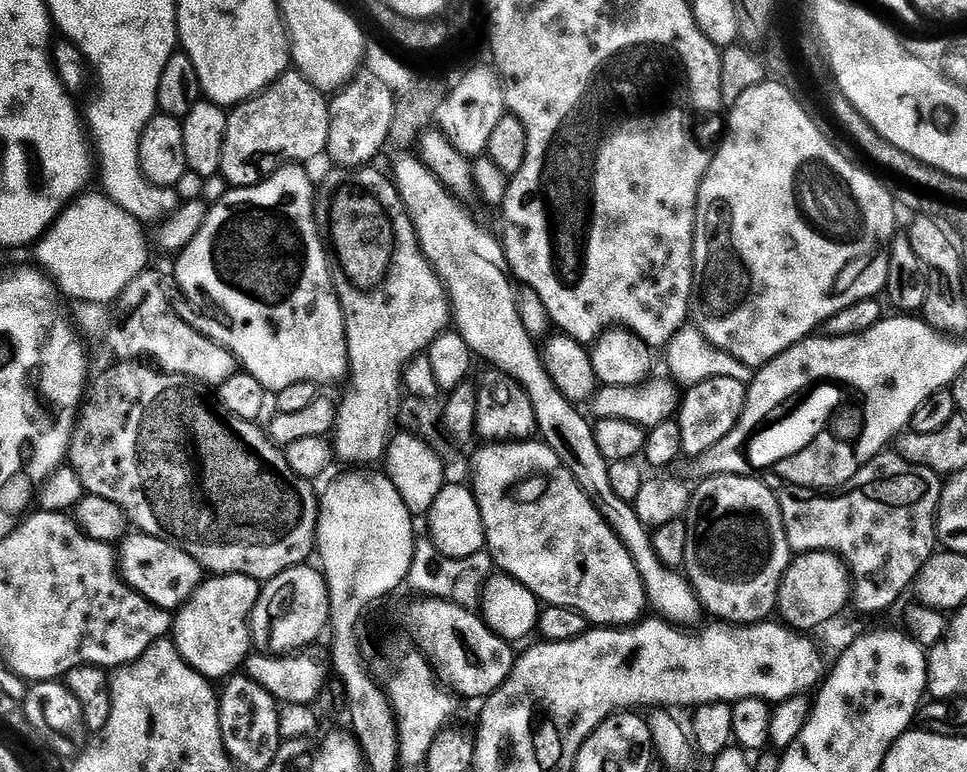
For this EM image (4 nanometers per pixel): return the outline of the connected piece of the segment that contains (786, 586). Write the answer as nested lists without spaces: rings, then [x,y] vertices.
[[[805,552],[793,559],[780,583],[780,593],[776,599],[779,619],[793,630],[808,630],[804,628],[819,630],[823,624],[830,622],[830,618],[834,618],[849,607],[847,604],[850,604],[853,592],[854,585],[850,573],[839,556],[833,556],[831,552]]]

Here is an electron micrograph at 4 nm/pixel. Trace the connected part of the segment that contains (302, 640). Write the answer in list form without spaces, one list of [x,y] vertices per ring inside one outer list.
[[[307,563],[297,568],[282,570],[274,579],[267,581],[260,589],[260,597],[252,611],[252,642],[264,654],[291,654],[307,649],[320,635],[325,634],[328,622],[328,586],[325,575],[319,567],[308,568]]]

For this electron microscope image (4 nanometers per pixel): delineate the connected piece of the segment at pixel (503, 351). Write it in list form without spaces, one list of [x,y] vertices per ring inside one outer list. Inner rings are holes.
[[[400,152],[392,160],[390,179],[408,211],[408,218],[420,239],[420,248],[436,275],[440,277],[450,301],[455,331],[470,346],[477,357],[489,360],[500,372],[505,372],[530,398],[536,415],[536,432],[562,458],[584,492],[596,501],[608,524],[626,546],[638,574],[644,580],[644,591],[649,605],[657,608],[659,615],[674,622],[692,620],[702,614],[702,605],[696,591],[679,571],[664,567],[652,549],[652,532],[638,518],[629,501],[618,498],[614,482],[610,482],[609,460],[598,450],[595,427],[589,417],[579,412],[577,405],[568,400],[554,386],[544,368],[541,349],[537,341],[522,326],[516,305],[517,289],[512,288],[510,272],[505,267],[504,250],[496,240],[451,196],[445,185],[433,176],[419,155]]]

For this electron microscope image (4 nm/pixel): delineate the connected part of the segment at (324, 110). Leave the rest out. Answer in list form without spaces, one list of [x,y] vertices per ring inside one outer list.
[[[289,70],[269,84],[263,92],[242,104],[237,104],[228,112],[226,138],[222,146],[220,175],[232,188],[249,188],[269,177],[285,162],[296,166],[307,165],[307,160],[316,160],[327,153],[330,138],[329,101],[325,93],[319,92],[301,72]]]

